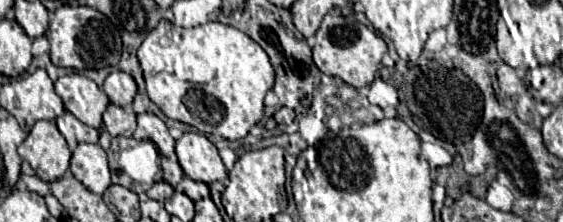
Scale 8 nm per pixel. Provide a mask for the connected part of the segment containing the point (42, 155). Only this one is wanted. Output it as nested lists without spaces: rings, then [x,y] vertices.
[[[39,120],[31,128],[29,136],[21,142],[19,156],[31,164],[43,182],[53,184],[69,170],[71,150],[55,122]]]

